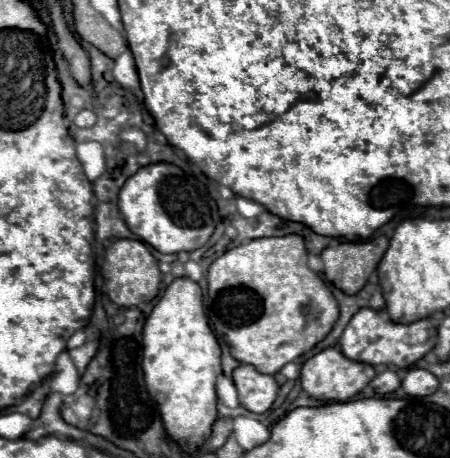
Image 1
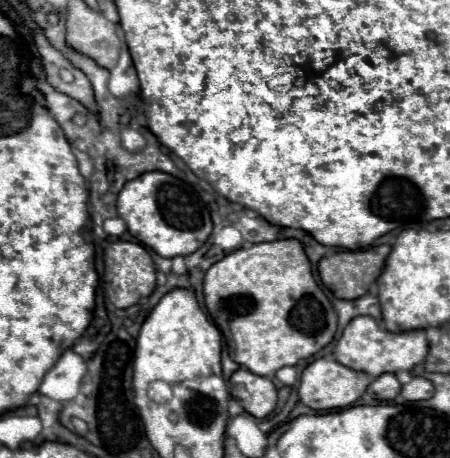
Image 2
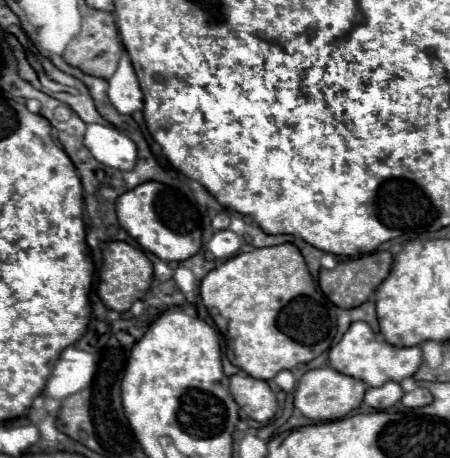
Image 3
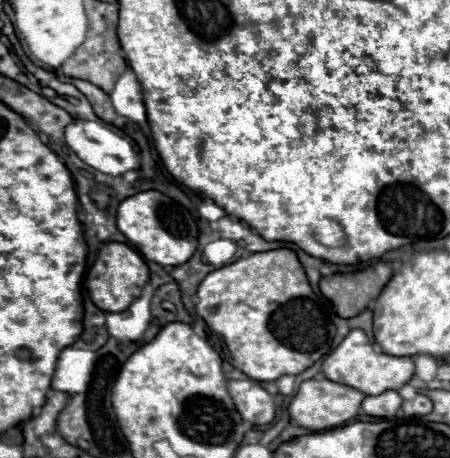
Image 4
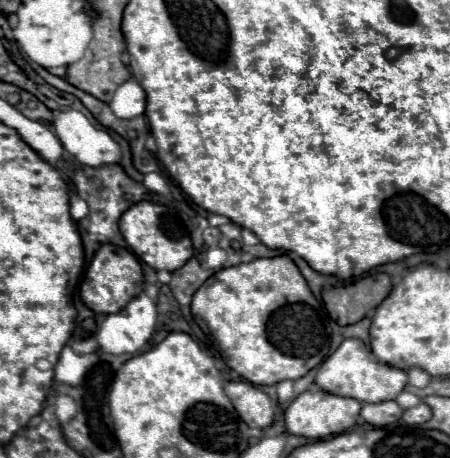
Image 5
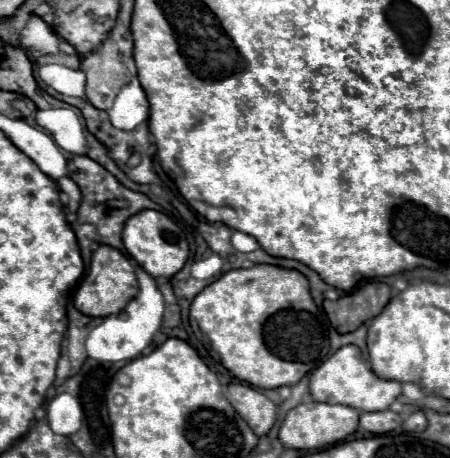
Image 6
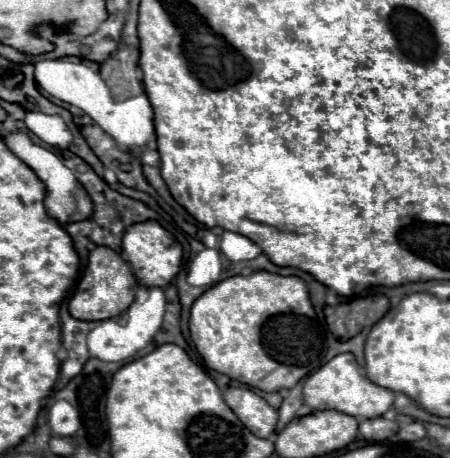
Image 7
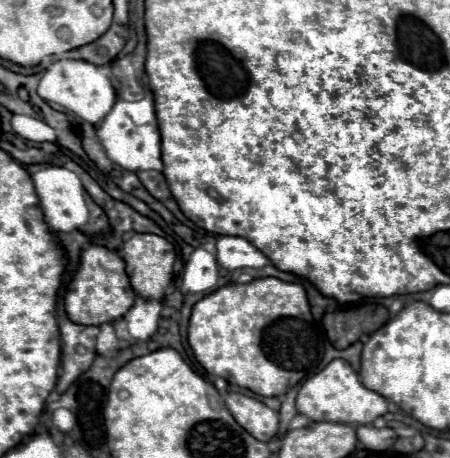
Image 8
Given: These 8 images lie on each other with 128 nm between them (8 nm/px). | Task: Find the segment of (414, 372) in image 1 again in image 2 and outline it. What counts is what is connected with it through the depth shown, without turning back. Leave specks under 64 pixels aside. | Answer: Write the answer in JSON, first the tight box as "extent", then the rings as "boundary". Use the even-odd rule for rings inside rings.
{"extent":[402,376,434,402],"boundary":[[[414,376],[408,384],[402,386],[402,396],[408,402],[416,402],[416,400],[426,400],[434,394],[434,384],[422,376]]]}

